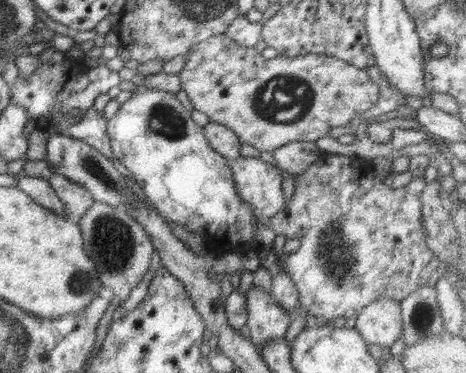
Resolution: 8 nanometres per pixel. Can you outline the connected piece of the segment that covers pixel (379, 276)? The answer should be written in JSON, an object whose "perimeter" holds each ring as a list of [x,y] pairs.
{"perimeter":[[[321,152],[320,157],[313,164],[310,164],[305,172],[294,176],[293,196],[275,216],[272,216],[265,223],[276,232],[276,236],[283,234],[286,238],[297,238],[299,240],[299,249],[291,254],[283,254],[281,258],[284,262],[284,270],[297,287],[301,306],[308,310],[312,317],[323,316],[330,323],[336,318],[357,318],[363,308],[372,300],[377,299],[378,296],[388,296],[390,299],[401,302],[419,287],[433,287],[442,276],[448,275],[446,263],[441,261],[428,247],[426,234],[423,230],[420,196],[427,183],[428,180],[425,177],[413,177],[407,186],[392,189],[385,185],[384,181],[379,179],[379,176],[375,176],[375,167],[372,162],[365,161],[364,158],[360,158],[356,154],[337,155],[325,152]]]}

